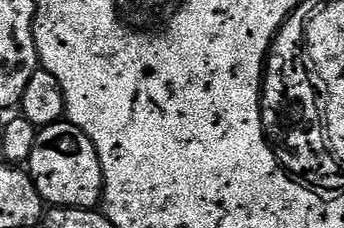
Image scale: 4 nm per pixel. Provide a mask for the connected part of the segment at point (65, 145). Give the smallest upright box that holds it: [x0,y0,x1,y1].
[26,120,104,210]

